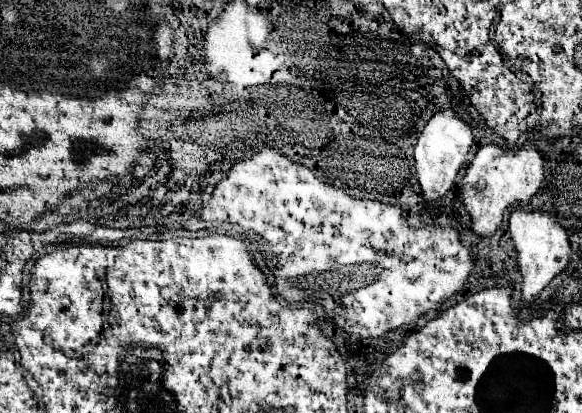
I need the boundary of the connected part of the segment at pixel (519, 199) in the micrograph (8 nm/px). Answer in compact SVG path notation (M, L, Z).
M485 144L469 162L465 176L461 180L461 200L471 216L471 232L477 236L493 236L499 228L507 208L521 208L529 204L531 196L539 190L545 178L545 160L533 150L531 144L525 144L523 150L511 152L495 144Z

